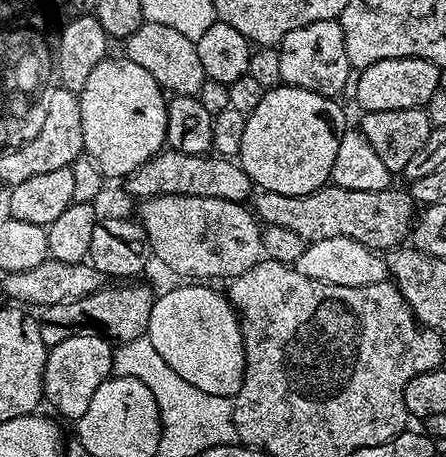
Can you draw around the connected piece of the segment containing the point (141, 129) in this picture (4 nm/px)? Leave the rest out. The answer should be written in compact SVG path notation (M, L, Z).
M118 58L97 62L77 95L83 151L104 177L126 178L145 161L164 151L168 97L153 76L132 60Z

